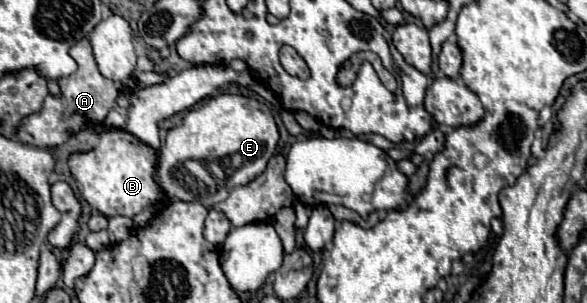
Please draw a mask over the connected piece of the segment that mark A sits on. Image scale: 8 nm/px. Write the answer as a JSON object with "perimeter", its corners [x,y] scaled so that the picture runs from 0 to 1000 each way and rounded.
{"perimeter":[[[138,125],[121,165],[121,191],[135,211],[135,231],[121,251],[101,257],[104,310],[90,317],[83,310],[70,350],[66,370],[46,383],[29,436],[29,449],[56,482],[66,488],[97,488],[118,462],[118,449],[135,442],[141,429],[152,429],[155,409],[172,409],[189,356],[199,350],[199,277],[193,264],[182,264],[169,244],[165,211],[158,198],[155,145],[148,125]]]}

